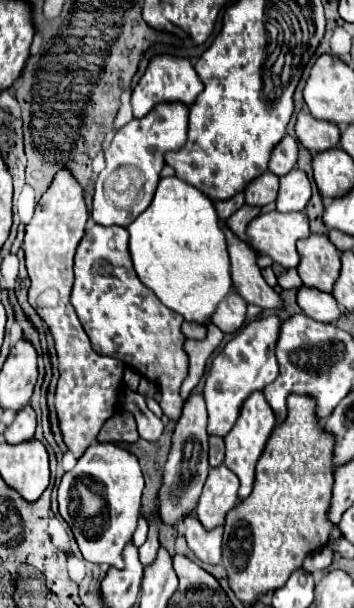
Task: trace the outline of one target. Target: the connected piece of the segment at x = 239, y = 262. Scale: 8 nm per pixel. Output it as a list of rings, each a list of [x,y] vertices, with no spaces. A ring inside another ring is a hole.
[[[221,224],[229,242],[231,272],[233,272],[233,290],[239,292],[249,304],[257,304],[269,310],[285,308],[281,296],[265,282],[261,270],[255,262],[257,254],[243,240],[239,240],[225,224]]]

